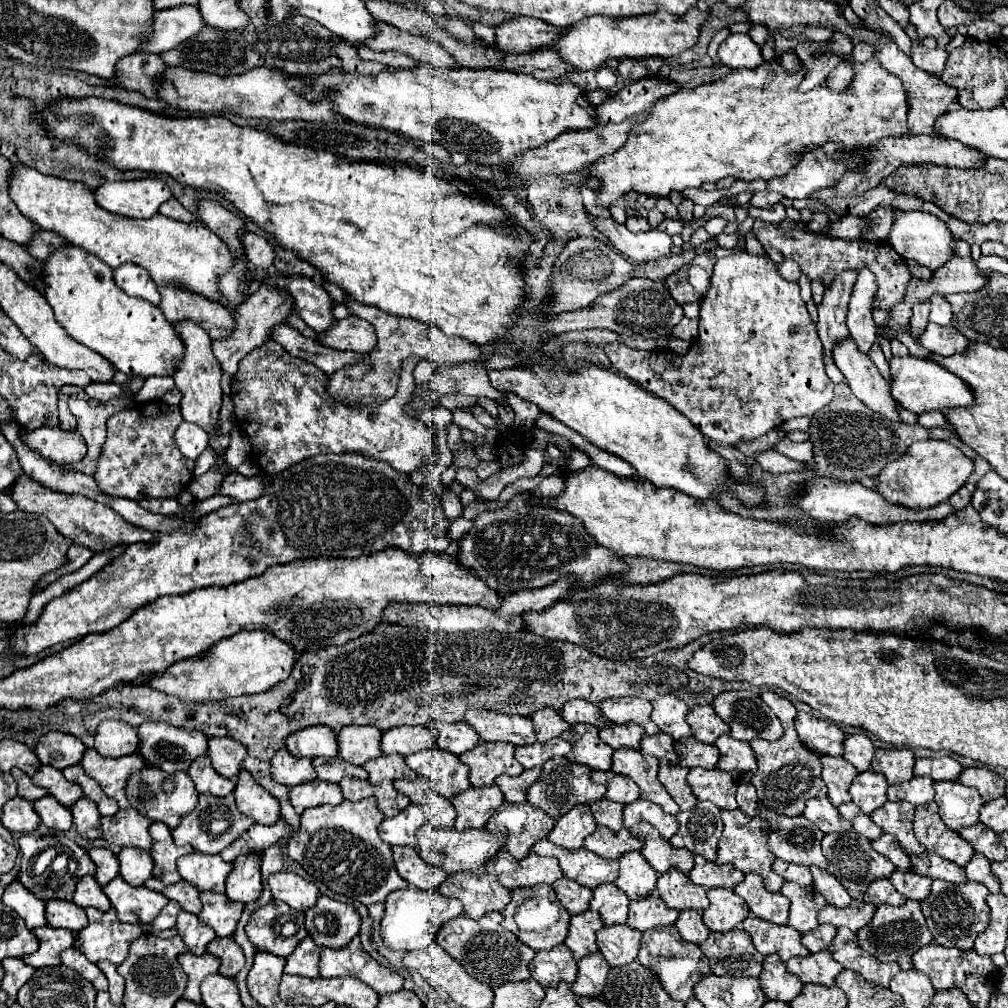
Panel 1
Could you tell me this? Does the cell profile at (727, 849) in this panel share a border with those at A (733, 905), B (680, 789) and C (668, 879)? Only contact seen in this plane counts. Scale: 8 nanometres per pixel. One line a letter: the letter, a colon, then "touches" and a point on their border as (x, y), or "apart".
A: apart
B: apart
C: apart

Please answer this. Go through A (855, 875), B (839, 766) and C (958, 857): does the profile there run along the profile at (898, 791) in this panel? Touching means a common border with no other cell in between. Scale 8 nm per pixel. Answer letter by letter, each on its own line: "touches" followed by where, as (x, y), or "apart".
A: apart
B: apart
C: touches (924, 805)

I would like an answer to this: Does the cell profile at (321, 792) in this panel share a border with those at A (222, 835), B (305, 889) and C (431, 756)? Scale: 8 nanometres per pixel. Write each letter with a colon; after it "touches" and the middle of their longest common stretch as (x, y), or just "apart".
A: apart
B: apart
C: apart

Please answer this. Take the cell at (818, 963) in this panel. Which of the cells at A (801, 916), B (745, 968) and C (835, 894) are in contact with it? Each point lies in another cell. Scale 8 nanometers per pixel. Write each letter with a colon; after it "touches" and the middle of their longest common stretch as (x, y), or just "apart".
A: apart
B: apart
C: apart

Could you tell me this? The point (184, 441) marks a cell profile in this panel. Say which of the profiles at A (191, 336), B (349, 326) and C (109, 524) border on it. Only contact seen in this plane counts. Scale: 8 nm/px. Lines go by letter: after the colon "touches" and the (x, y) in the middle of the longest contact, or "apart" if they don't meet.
A: touches (198, 425)
B: apart
C: apart

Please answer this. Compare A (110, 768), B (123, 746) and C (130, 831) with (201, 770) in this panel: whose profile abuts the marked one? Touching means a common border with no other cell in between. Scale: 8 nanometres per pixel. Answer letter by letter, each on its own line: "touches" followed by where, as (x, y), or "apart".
A: apart
B: apart
C: apart

